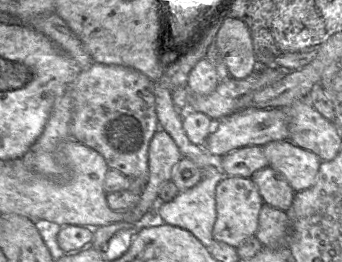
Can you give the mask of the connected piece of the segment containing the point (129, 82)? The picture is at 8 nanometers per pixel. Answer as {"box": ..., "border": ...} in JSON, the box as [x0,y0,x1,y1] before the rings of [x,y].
{"box":[70,62,160,178],"border":[[[93,62],[80,72],[70,87],[71,137],[99,152],[110,169],[116,169],[128,178],[148,177],[149,144],[160,128],[156,115],[155,83],[135,69]]]}

